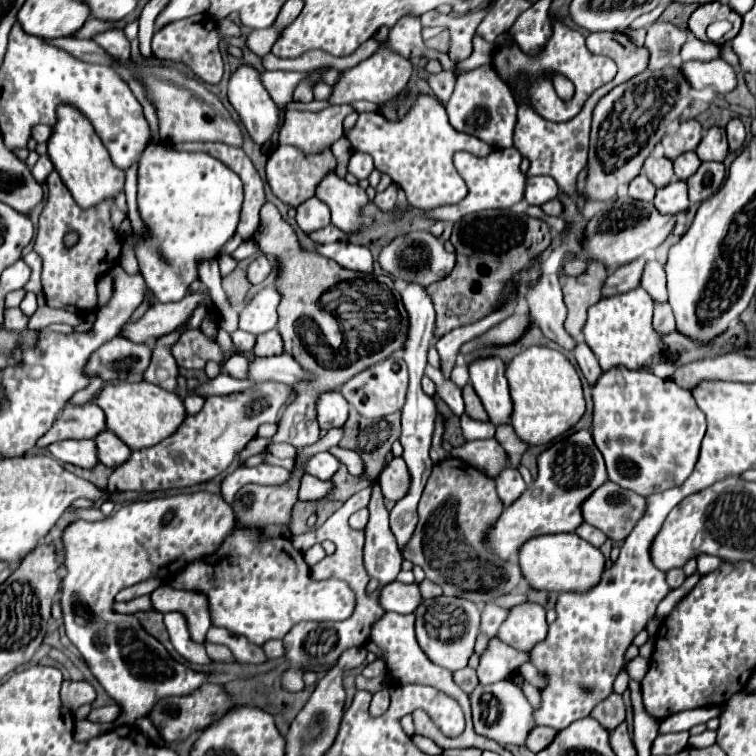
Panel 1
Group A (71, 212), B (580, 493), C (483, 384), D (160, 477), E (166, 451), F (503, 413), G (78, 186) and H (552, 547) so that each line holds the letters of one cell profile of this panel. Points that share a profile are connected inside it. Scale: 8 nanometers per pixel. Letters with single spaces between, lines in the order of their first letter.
A
B
C F
D E
G
H

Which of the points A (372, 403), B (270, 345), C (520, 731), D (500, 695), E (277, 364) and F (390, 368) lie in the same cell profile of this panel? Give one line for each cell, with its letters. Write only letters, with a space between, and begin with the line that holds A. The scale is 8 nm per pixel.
A F
B
C D
E

